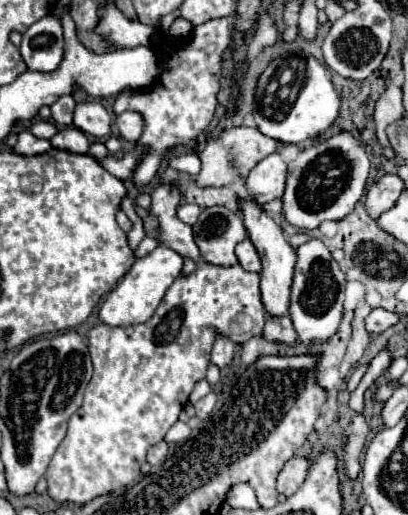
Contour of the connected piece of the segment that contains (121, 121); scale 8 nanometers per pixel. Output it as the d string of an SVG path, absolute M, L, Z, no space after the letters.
M125 111L116 117L115 124L119 130L119 134L126 139L126 141L132 141L136 143L142 135L142 129L144 129L144 119L140 113L134 113L134 111Z

